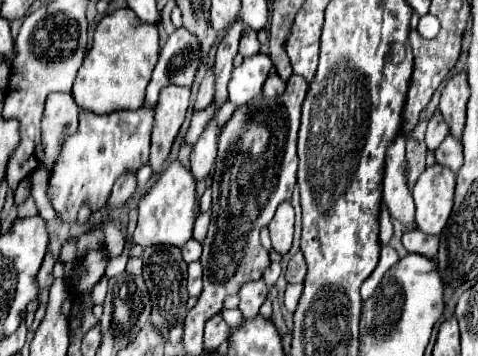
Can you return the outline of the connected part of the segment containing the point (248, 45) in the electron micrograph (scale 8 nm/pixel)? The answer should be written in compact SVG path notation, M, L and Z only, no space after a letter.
M246 27L242 33L242 39L240 39L240 55L248 57L248 55L254 55L256 51L260 51L256 31L252 31L252 27Z

